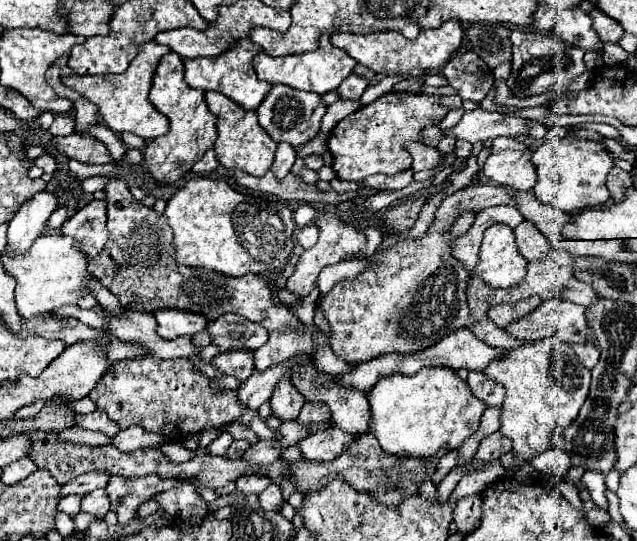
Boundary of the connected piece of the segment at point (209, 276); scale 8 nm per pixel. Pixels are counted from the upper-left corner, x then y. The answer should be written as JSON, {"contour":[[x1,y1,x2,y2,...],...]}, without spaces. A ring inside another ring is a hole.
{"contour":[[121,176,109,178,105,190,107,194,107,230,109,238,103,250,89,260,89,274,97,278,109,292,113,292,121,306,151,312,159,308,179,308,195,314,203,314,209,322,219,318,219,314,241,314,247,320,267,328,291,328,295,332,303,330,303,324,295,312,275,300,273,288,261,274,245,276,223,276,215,270,187,268,175,262,173,250,173,230,165,226,165,216,157,214,153,208,141,206]]}

